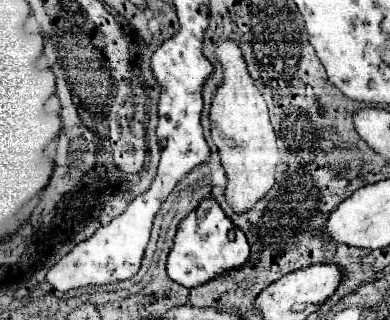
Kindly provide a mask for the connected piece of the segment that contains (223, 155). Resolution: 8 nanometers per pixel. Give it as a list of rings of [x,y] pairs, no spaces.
[[[226,39],[216,43],[214,53],[222,65],[224,77],[222,77],[222,85],[216,87],[216,93],[212,97],[210,133],[212,133],[212,141],[218,147],[220,161],[224,165],[226,179],[228,179],[224,197],[236,213],[242,213],[252,209],[254,203],[260,197],[264,197],[264,193],[274,185],[274,169],[280,159],[280,151],[276,147],[274,129],[268,121],[268,107],[264,95],[250,79],[240,47],[232,39]]]

